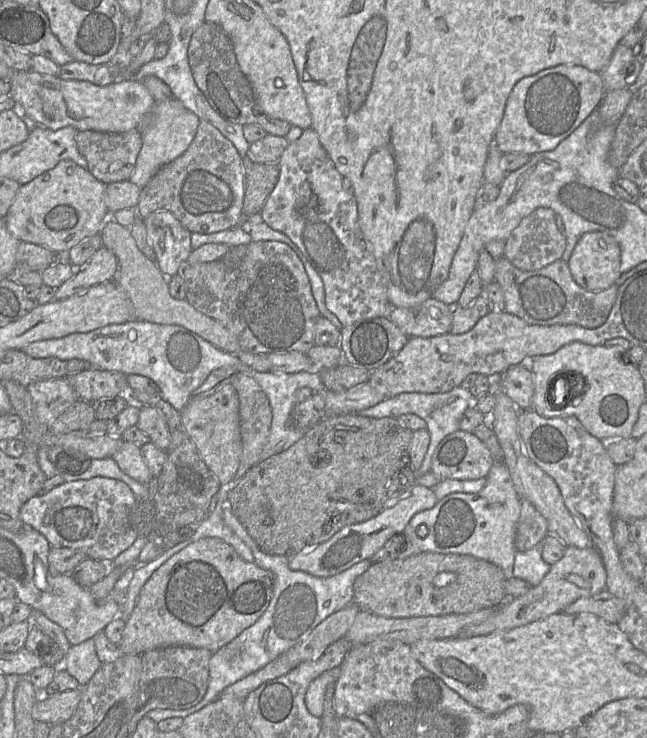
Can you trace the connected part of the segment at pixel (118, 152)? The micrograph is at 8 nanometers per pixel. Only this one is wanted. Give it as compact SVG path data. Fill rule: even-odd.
M139 129L122 133L95 130L77 131L75 141L79 152L87 161L87 169L96 179L105 184L128 180L142 147L142 136Z

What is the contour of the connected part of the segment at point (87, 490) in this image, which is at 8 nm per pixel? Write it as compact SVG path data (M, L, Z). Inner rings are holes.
M93 477L64 482L47 494L36 495L20 509L20 519L46 537L52 547L78 549L89 558L111 563L138 538L129 522L136 496L123 481Z

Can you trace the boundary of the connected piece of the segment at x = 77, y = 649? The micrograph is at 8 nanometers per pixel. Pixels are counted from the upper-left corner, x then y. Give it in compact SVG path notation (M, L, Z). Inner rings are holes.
M90 638L79 645L72 645L66 653L61 667L73 676L79 686L85 686L102 665L94 639Z

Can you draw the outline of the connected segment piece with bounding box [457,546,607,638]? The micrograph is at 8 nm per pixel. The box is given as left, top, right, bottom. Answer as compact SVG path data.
M567 546L563 557L551 565L543 580L528 593L517 598L508 598L484 622L464 627L457 637L467 638L488 635L495 631L510 630L543 619L551 614L562 612L569 604L580 597L591 596L606 588L607 573L603 560L596 550Z

